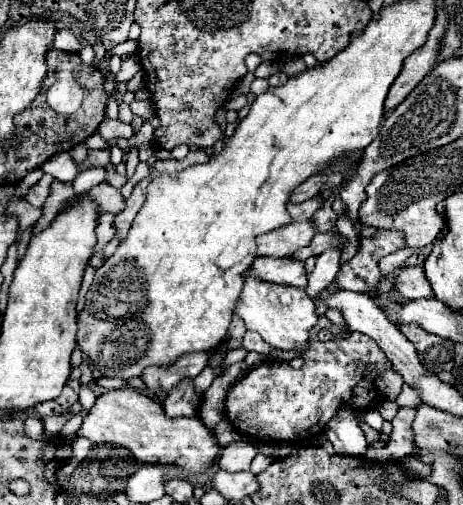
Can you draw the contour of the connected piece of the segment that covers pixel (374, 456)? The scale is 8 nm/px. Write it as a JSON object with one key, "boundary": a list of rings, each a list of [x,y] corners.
{"boundary":[[[399,408],[397,416],[393,418],[393,432],[391,432],[389,446],[385,446],[383,450],[369,447],[365,455],[367,460],[371,462],[401,460],[403,456],[409,456],[409,452],[413,454],[413,450],[415,450],[415,446],[413,446],[413,430],[411,430],[413,418],[415,418],[413,408]]]}

